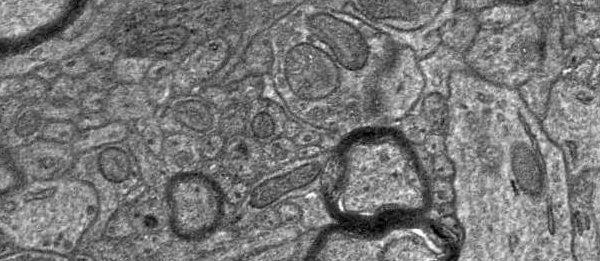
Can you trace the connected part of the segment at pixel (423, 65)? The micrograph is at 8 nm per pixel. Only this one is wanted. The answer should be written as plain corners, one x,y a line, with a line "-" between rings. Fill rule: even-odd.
441,43
429,56
418,60
425,85
419,99
409,114
422,114
423,103
427,96
432,93
440,94
444,99
450,95
448,85
449,76
453,71
470,71
470,67
464,60
464,54
455,51

